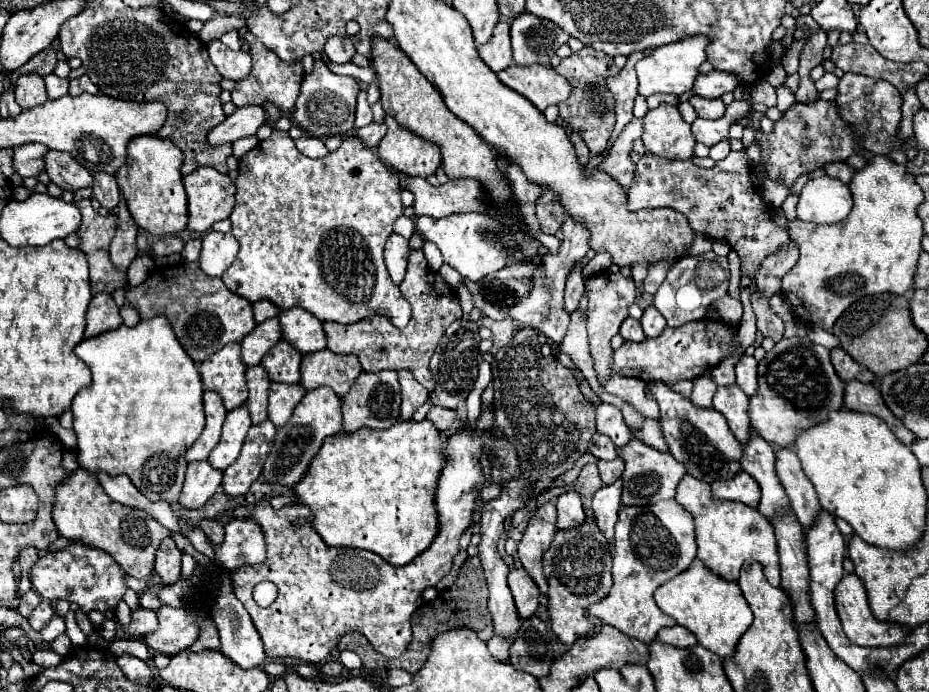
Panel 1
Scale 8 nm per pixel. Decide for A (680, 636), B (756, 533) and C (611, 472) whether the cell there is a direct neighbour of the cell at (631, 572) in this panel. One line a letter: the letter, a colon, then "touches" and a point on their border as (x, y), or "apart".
A: touches (662, 627)
B: touches (694, 523)
C: apart

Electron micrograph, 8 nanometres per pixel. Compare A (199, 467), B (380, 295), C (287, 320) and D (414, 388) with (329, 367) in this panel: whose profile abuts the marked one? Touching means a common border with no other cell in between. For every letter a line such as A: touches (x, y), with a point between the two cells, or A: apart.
A: apart
B: apart
C: touches (315, 350)
D: apart

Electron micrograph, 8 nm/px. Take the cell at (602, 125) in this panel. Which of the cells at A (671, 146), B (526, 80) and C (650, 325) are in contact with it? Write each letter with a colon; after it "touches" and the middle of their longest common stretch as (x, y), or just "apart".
A: apart
B: touches (568, 82)
C: apart

